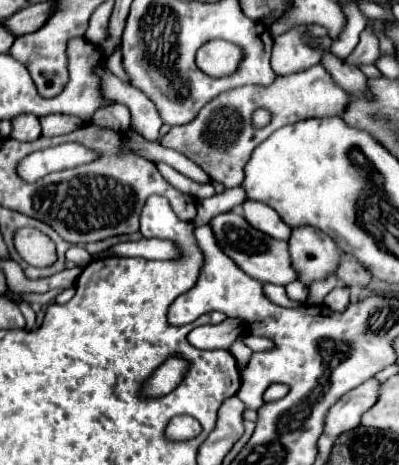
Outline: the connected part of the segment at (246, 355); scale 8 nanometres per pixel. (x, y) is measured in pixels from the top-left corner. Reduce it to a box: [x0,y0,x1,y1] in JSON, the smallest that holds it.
[229,334,253,366]

